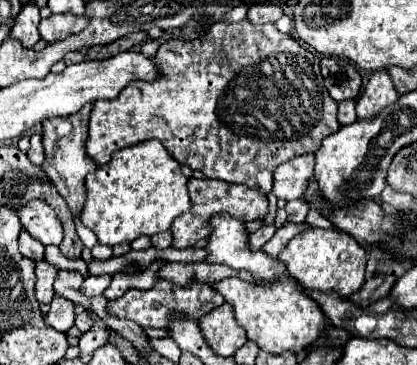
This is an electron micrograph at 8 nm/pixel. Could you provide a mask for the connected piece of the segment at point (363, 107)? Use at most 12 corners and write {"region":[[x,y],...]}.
{"region":[[386,70],[374,72],[356,100],[358,118],[372,118],[398,100]]}

